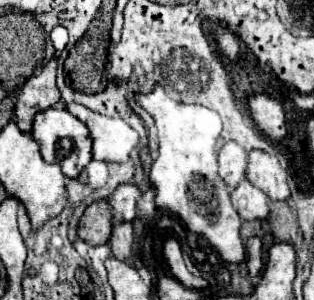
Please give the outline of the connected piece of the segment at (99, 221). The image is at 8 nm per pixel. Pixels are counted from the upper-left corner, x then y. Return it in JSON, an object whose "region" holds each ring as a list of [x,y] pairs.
{"region":[[[106,199],[94,201],[92,205],[86,207],[80,227],[78,227],[78,237],[86,241],[88,245],[104,245],[110,239],[112,231],[112,207]]]}

